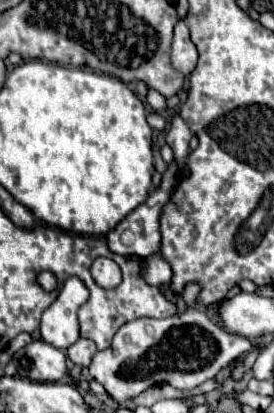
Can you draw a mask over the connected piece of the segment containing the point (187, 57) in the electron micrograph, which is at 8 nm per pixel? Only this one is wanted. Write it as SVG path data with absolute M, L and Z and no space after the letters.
M183 20L177 22L173 42L171 42L171 64L183 74L191 74L197 62L197 48L189 38L189 28Z

